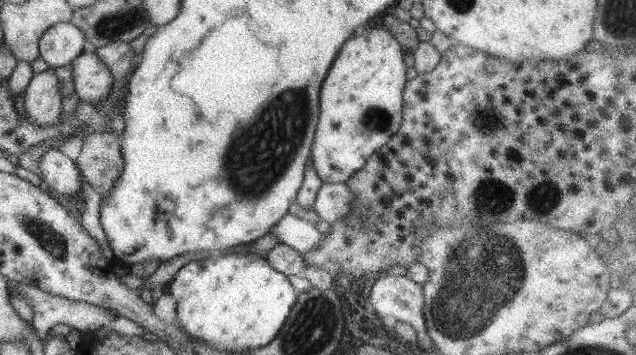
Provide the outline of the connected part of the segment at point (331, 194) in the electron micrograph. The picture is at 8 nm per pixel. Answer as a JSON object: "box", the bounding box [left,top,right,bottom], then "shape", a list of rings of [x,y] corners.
{"box":[313,182,356,224],"shape":[[[345,182],[323,183],[318,190],[313,209],[322,220],[332,224],[352,215],[354,201],[356,195],[348,189]]]}

